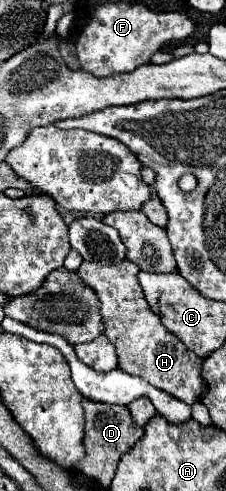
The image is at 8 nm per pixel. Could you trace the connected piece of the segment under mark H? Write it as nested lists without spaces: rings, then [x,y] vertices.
[[[124,260],[122,264],[106,266],[98,262],[82,262],[78,268],[80,278],[86,286],[90,286],[100,302],[102,302],[102,318],[104,318],[104,336],[116,346],[118,368],[132,376],[146,378],[152,386],[172,394],[174,398],[194,404],[202,394],[202,358],[190,352],[176,336],[172,336],[164,324],[150,312],[148,302],[144,300],[142,288],[138,284],[136,274],[140,268]]]

